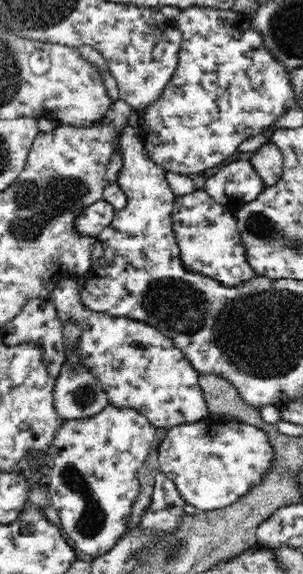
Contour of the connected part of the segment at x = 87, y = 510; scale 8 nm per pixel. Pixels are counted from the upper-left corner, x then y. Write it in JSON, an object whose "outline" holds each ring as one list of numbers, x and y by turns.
{"outline":[[109,405,103,412,88,420,65,420,53,441,53,454,49,457,46,490,51,505,57,509,61,525,73,540,77,552,93,558,107,554,127,533,130,510,140,493,140,470,156,439,156,428,149,424,141,412,118,409]]}

